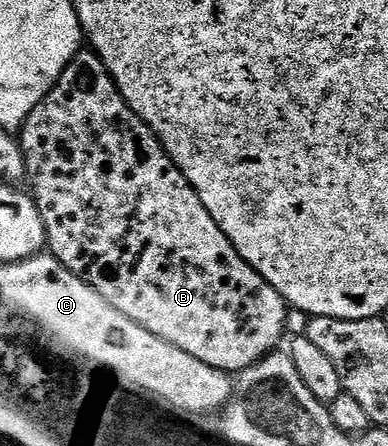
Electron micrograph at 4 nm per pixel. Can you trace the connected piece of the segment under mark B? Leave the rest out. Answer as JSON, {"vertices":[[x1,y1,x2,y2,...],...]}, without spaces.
{"vertices":[[81,51,74,55,71,63,62,71,56,86,26,119,24,128,19,130,18,140,28,172,26,181,27,184,32,184,30,193,42,215,47,252,57,257,70,272,78,275,90,287,94,287,94,291,98,291,98,295,102,295,102,299,106,299,110,307,122,311,126,319,134,319,138,327,146,327,150,335,158,335,158,339,174,343,174,347,186,351,186,355,194,355,194,359,202,359,202,363,229,375,240,374,279,346,276,344,284,337,284,324,288,321,288,313,290,314,283,295,266,279,262,279,262,275,254,271,254,267,250,267,246,259,242,259,242,255,230,243,218,223,214,223,210,211,206,211,202,199,196,194,196,188,172,162,162,142,155,137,150,126,124,102,124,97,116,90,114,79,97,53]]}

